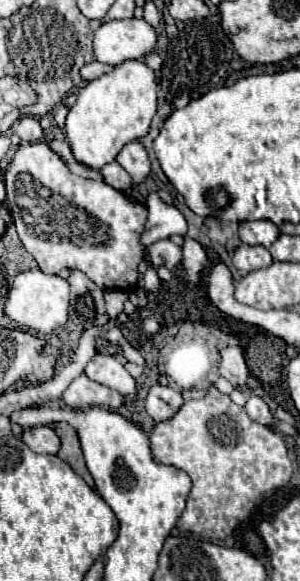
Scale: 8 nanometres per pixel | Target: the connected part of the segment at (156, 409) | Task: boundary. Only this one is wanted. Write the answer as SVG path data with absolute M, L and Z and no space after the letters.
M161 384L150 388L145 398L145 410L155 422L169 420L181 408L181 404L183 404L181 392L171 386L161 386Z

